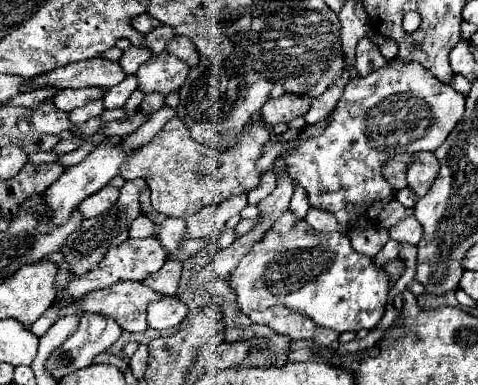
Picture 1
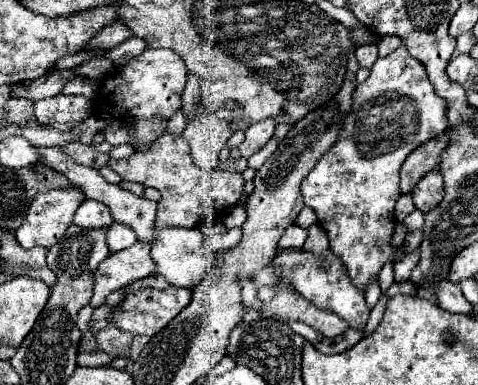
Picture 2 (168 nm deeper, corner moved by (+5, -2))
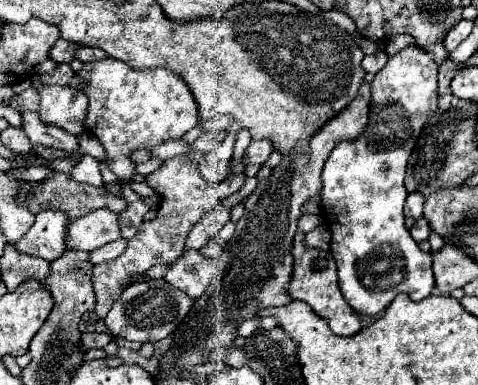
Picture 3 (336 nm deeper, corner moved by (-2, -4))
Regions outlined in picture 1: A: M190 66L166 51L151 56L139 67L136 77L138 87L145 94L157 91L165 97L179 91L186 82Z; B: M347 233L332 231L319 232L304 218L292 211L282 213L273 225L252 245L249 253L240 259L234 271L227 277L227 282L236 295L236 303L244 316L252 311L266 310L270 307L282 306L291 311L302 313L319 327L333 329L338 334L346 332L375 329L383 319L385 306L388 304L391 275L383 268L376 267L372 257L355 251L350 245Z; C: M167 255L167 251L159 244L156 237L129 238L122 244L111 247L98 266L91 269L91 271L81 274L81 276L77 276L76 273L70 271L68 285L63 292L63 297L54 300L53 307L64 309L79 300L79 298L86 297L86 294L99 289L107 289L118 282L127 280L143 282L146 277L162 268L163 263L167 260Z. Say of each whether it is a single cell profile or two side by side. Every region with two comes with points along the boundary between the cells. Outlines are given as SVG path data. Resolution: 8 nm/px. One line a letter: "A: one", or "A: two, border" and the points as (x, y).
A: one
B: one
C: one

